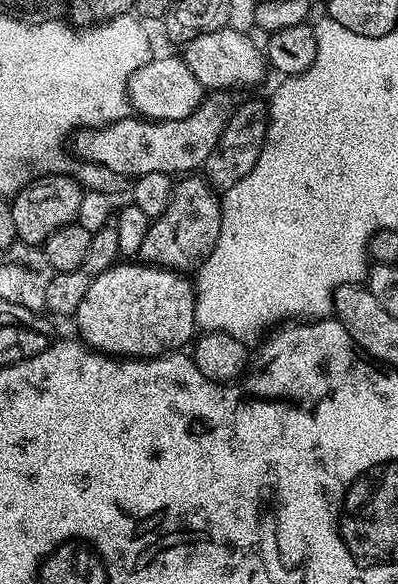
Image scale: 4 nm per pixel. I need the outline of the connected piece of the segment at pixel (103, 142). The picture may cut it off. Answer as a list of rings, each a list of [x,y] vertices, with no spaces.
[[[214,92],[209,96],[203,97],[202,103],[196,108],[196,112],[192,112],[192,116],[184,116],[180,120],[168,120],[167,122],[155,122],[153,120],[147,120],[142,116],[127,116],[125,118],[121,118],[119,122],[110,122],[106,126],[100,126],[97,128],[82,128],[77,131],[73,135],[72,138],[72,146],[74,142],[74,154],[73,157],[75,159],[81,160],[83,162],[93,162],[95,166],[103,166],[104,168],[108,168],[113,172],[113,174],[121,176],[123,179],[133,180],[135,178],[139,178],[140,176],[144,176],[148,172],[164,172],[165,174],[171,176],[186,176],[191,172],[197,171],[194,170],[197,168],[205,167],[206,161],[208,160],[208,156],[212,153],[212,148],[216,148],[216,140],[220,140],[220,136],[224,132],[224,128],[226,127],[227,120],[230,119],[232,111],[235,109],[236,102],[233,102],[230,99],[231,95],[226,92]]]

